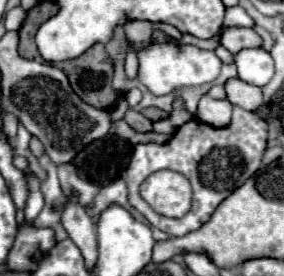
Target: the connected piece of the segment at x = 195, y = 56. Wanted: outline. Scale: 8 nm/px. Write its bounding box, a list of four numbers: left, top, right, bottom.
[137,30,221,112]

